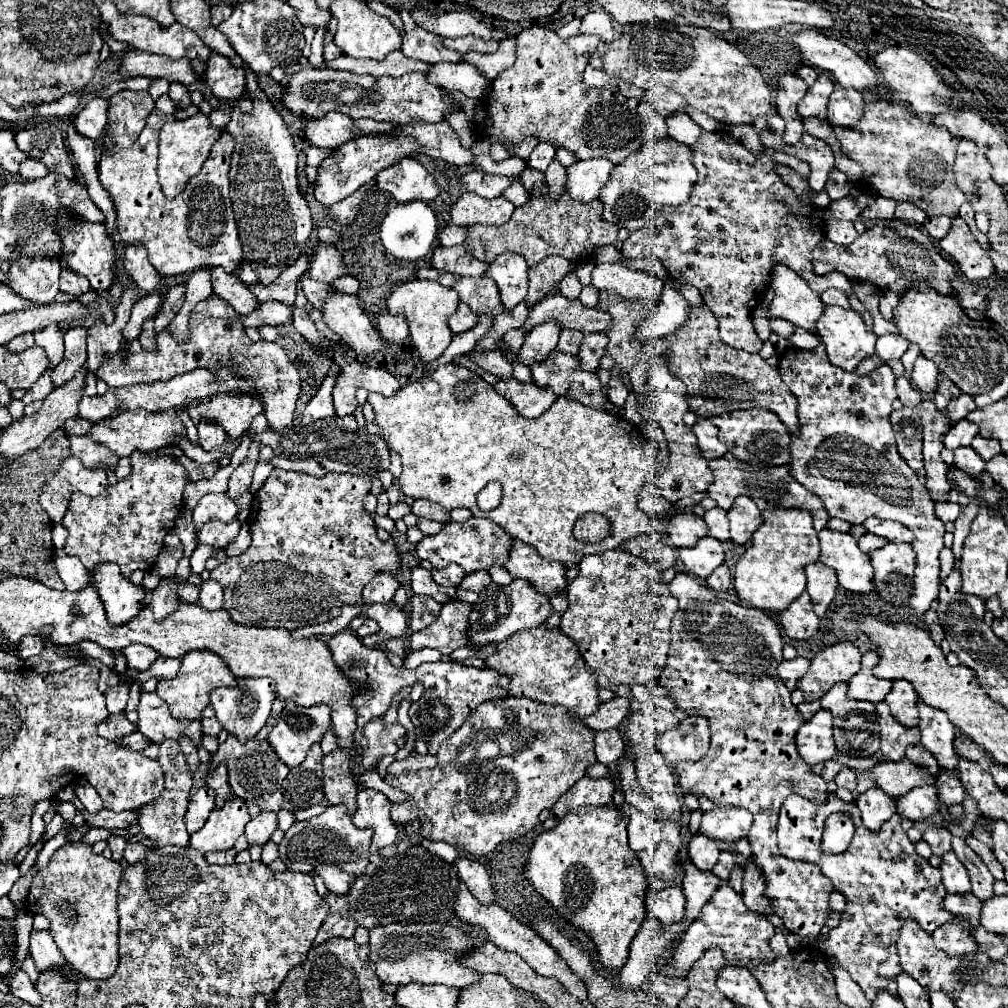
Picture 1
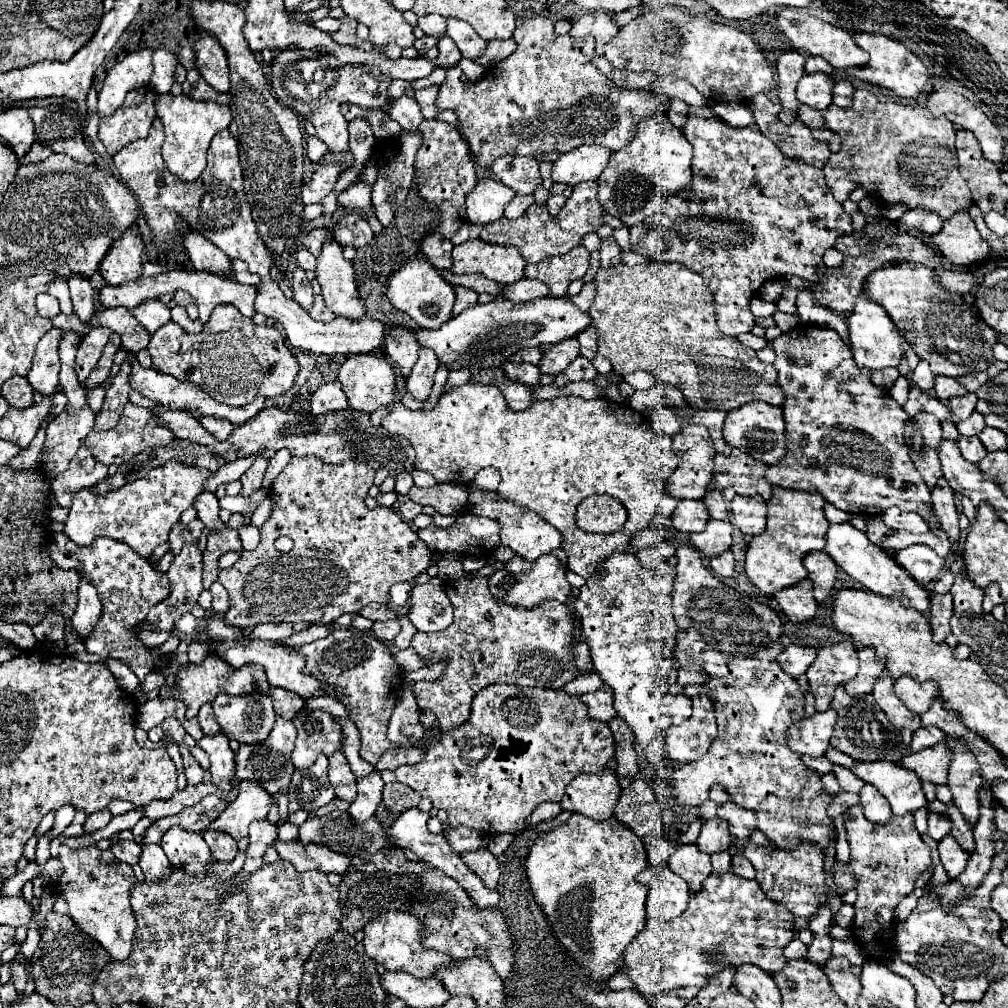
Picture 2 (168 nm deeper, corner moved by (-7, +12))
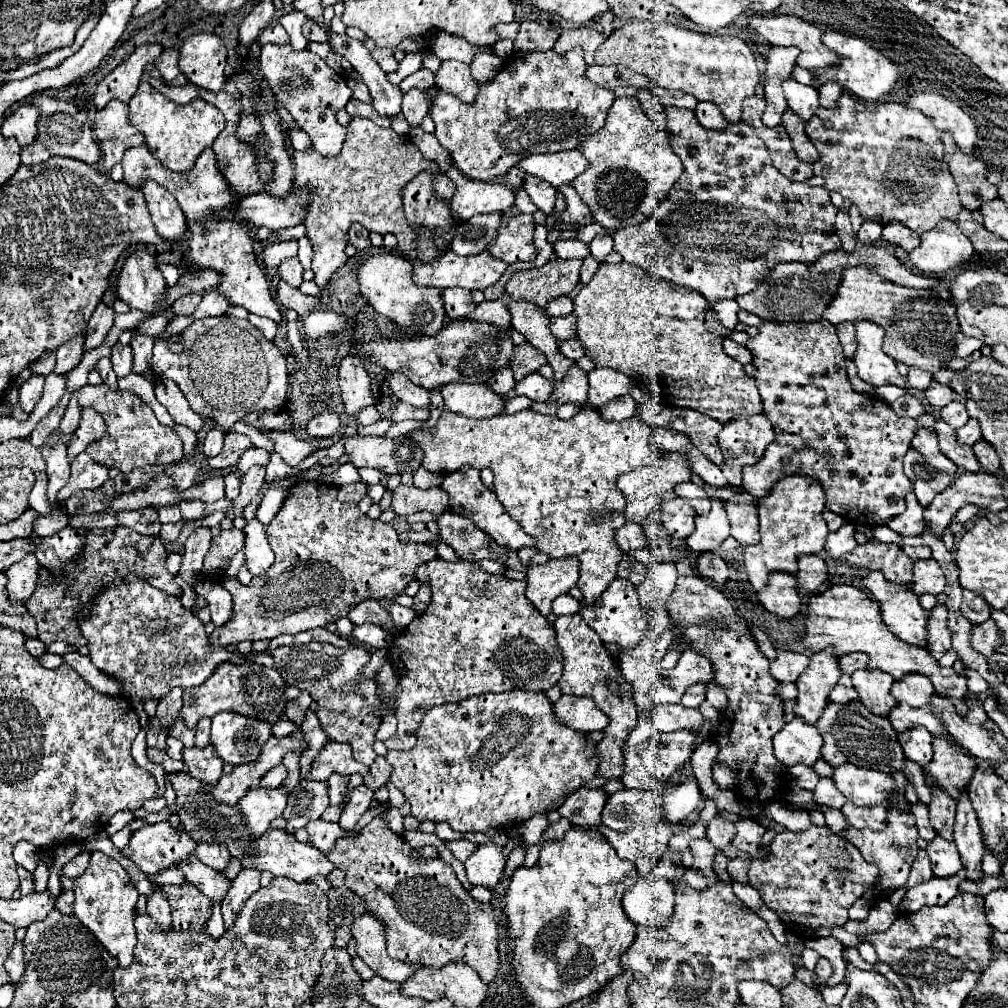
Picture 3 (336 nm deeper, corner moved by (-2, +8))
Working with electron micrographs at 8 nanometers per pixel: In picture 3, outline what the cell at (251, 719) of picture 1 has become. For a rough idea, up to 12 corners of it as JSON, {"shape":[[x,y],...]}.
{"shape":[[212,717],[210,743],[234,767],[256,761],[270,737],[264,721]]}

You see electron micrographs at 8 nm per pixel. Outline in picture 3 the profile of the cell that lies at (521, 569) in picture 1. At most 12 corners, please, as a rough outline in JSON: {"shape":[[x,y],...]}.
{"shape":[[466,465],[444,477],[450,509],[498,545],[534,547]]}

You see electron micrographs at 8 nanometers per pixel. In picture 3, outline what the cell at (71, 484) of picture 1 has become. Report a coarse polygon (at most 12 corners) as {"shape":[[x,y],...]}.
{"shape":[[80,453],[72,461],[64,501],[80,489],[98,489],[108,479],[108,469]]}

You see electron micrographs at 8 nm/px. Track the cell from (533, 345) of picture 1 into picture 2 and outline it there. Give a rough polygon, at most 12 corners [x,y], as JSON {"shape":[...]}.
{"shape":[[519,349],[511,361],[539,365],[543,357],[541,349]]}

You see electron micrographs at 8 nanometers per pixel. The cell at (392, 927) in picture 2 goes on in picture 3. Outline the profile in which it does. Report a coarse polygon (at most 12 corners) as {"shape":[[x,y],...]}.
{"shape":[[370,913],[350,927],[358,957],[380,977],[402,983],[418,965],[390,959],[382,923]]}

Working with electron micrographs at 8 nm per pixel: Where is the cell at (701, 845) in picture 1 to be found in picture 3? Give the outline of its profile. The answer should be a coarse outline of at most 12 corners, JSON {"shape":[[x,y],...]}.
{"shape":[[722,817],[708,823],[706,839],[716,849],[732,843],[734,829]]}

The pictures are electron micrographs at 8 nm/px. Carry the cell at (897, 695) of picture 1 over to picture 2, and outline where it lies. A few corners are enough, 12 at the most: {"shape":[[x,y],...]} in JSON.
{"shape":[[895,679],[895,695],[917,715],[937,697],[935,681]]}

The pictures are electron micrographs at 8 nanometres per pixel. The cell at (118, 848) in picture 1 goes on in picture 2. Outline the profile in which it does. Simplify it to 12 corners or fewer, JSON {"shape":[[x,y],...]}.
{"shape":[[119,839],[111,851],[129,865],[139,861],[141,845]]}

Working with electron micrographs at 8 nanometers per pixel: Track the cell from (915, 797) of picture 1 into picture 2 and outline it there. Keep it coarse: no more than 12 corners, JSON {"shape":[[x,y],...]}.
{"shape":[[863,761],[853,773],[875,785],[897,817],[927,807],[921,779],[891,761]]}

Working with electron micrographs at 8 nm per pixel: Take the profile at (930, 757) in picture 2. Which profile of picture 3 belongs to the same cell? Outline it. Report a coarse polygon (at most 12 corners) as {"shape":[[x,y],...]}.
{"shape":[[936,737],[934,759],[924,767],[934,781],[958,799],[978,763],[948,737]]}

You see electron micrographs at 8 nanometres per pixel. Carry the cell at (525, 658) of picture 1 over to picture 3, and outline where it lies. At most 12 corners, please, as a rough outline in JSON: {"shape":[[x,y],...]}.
{"shape":[[440,557],[392,637],[398,731],[480,693],[548,691],[556,633],[526,581]]}

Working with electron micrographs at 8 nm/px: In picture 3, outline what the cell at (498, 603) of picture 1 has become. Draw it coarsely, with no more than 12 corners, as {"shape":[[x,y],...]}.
{"shape":[[578,557],[528,567],[526,597],[548,617],[578,581]]}

